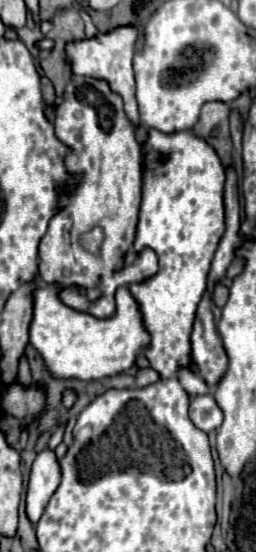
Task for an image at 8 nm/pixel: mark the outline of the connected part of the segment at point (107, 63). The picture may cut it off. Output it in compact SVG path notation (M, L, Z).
M118 25L106 33L96 33L94 37L76 39L76 41L66 43L66 61L74 75L106 81L110 85L110 89L124 99L124 109L126 109L126 115L132 121L132 125L140 127L138 103L134 97L134 69L132 69L136 39L138 39L136 25Z

